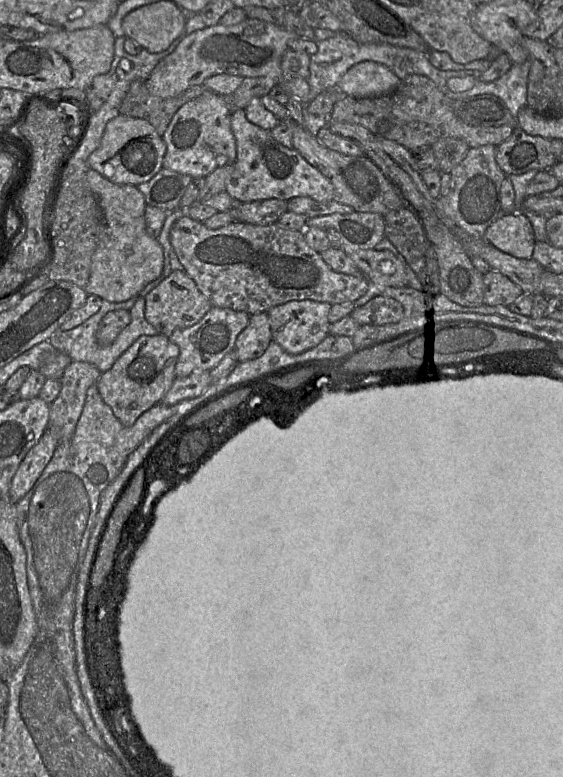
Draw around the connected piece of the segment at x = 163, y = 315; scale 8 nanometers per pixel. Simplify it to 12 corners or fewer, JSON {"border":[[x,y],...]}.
{"border":[[185,270],[145,296],[145,318],[160,334],[191,327],[211,302]]}

